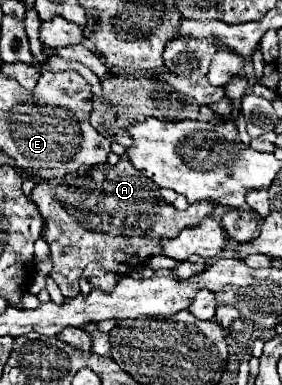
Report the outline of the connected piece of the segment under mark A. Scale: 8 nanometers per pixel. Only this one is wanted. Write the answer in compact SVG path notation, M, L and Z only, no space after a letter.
M121 159L117 165L105 163L97 167L81 167L81 171L69 173L61 179L41 181L35 185L31 197L41 215L47 219L45 239L53 257L51 277L65 297L75 297L79 293L79 277L89 263L97 263L117 275L129 275L137 265L161 253L157 251L157 239L173 237L181 229L201 223L201 219L205 219L215 207L215 203L193 203L185 211L175 209L171 203L165 203L163 197L159 197L159 187L143 171L135 169L129 159Z

